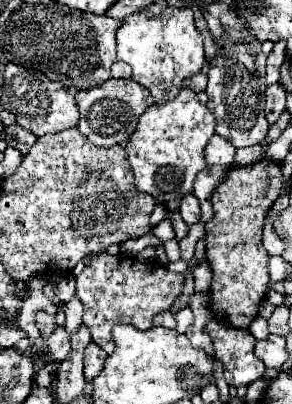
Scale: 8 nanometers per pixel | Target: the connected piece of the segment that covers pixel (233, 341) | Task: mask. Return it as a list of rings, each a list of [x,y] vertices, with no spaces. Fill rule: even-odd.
[[[209,321],[203,329],[215,349],[215,359],[223,363],[223,375],[229,385],[241,387],[257,381],[265,373],[265,365],[253,355],[255,337],[247,329],[227,327],[221,321]]]

